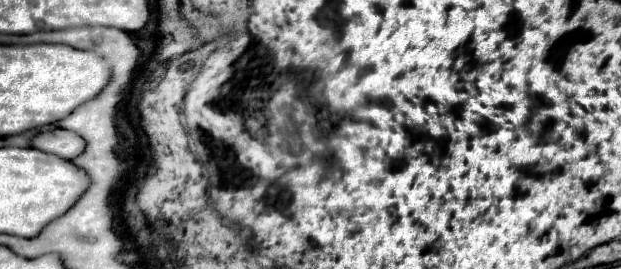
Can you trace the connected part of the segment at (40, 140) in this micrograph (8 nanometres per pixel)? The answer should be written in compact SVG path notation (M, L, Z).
M56 129L56 131L44 131L38 137L34 137L32 147L66 159L76 159L78 155L82 155L86 141L78 137L78 133L72 133L68 129Z

